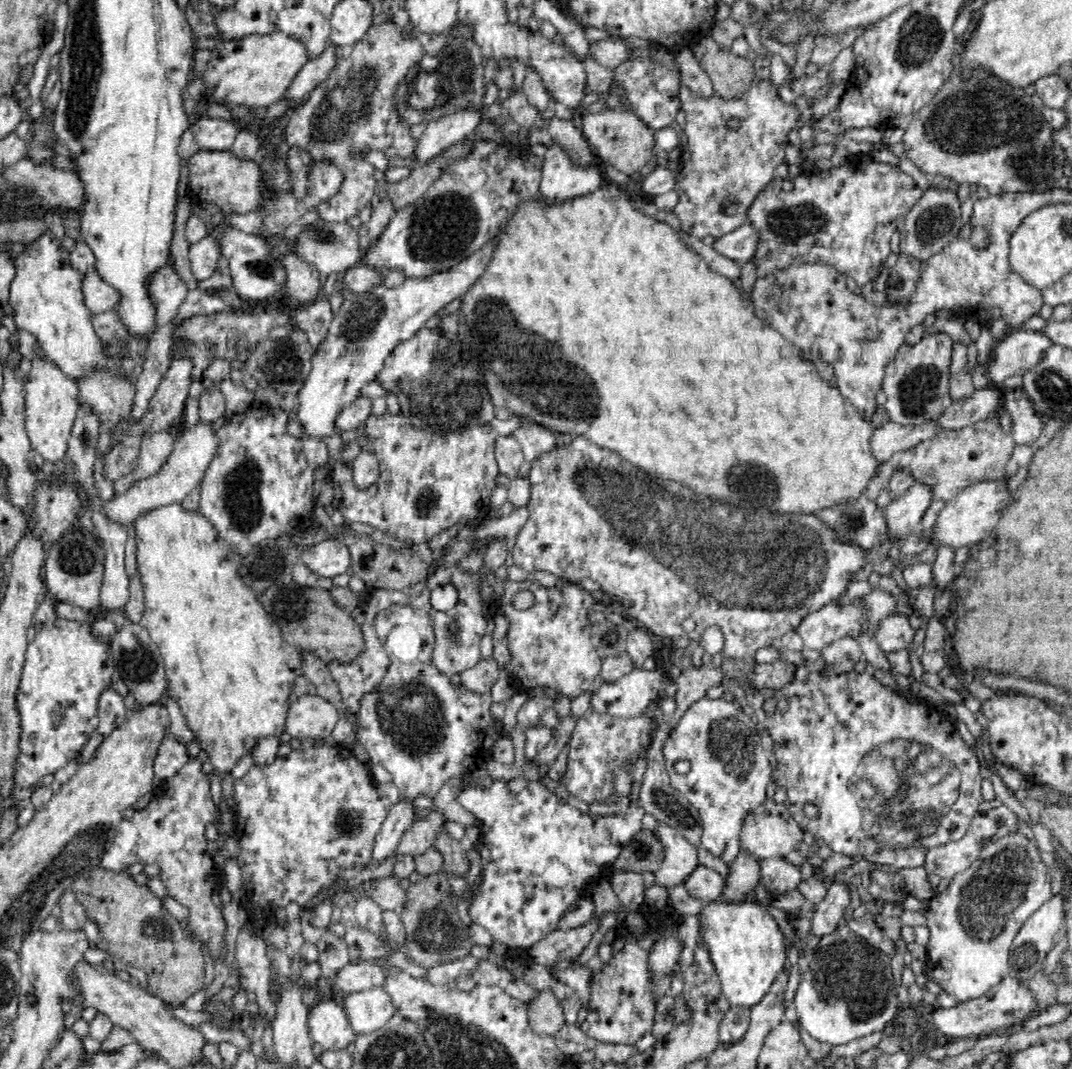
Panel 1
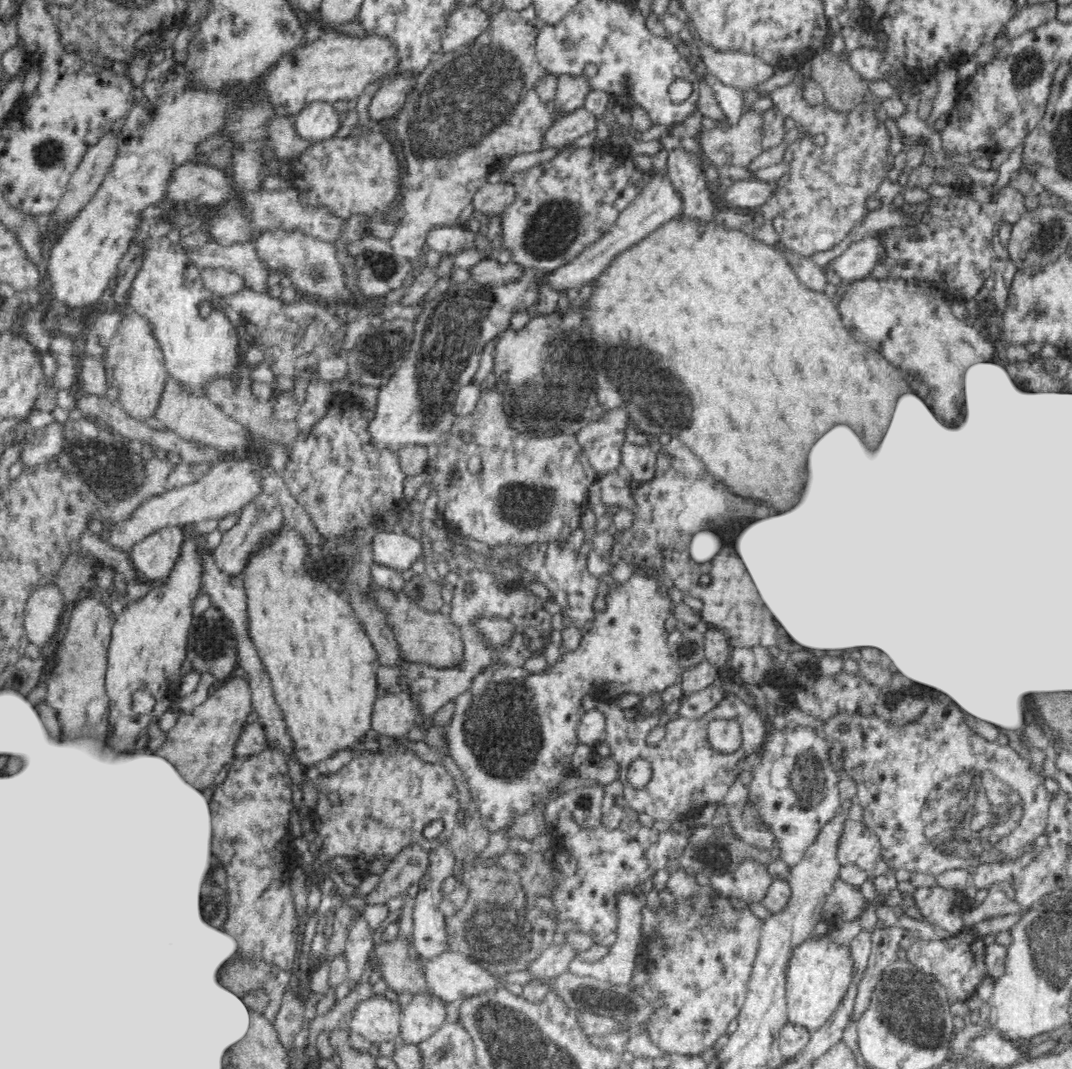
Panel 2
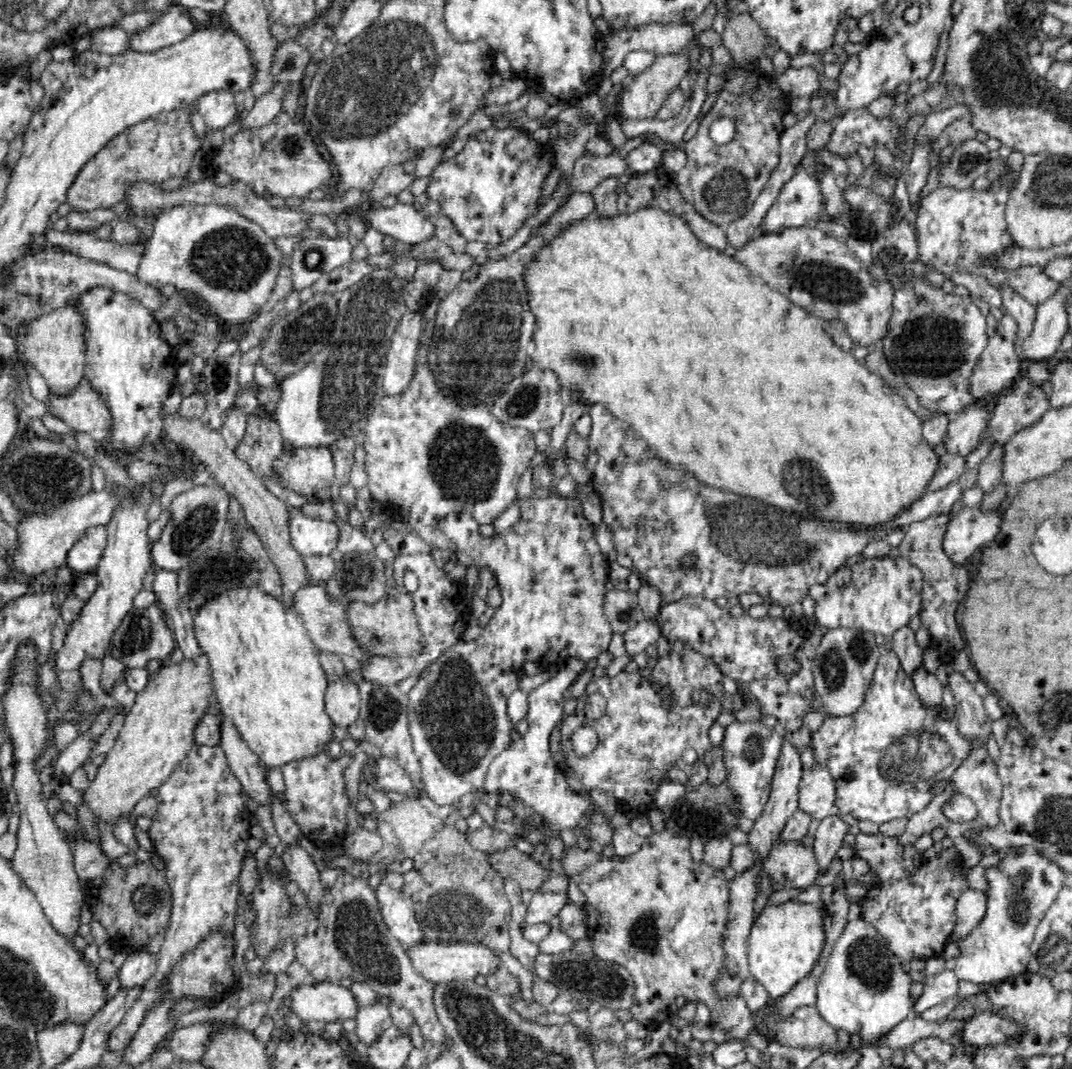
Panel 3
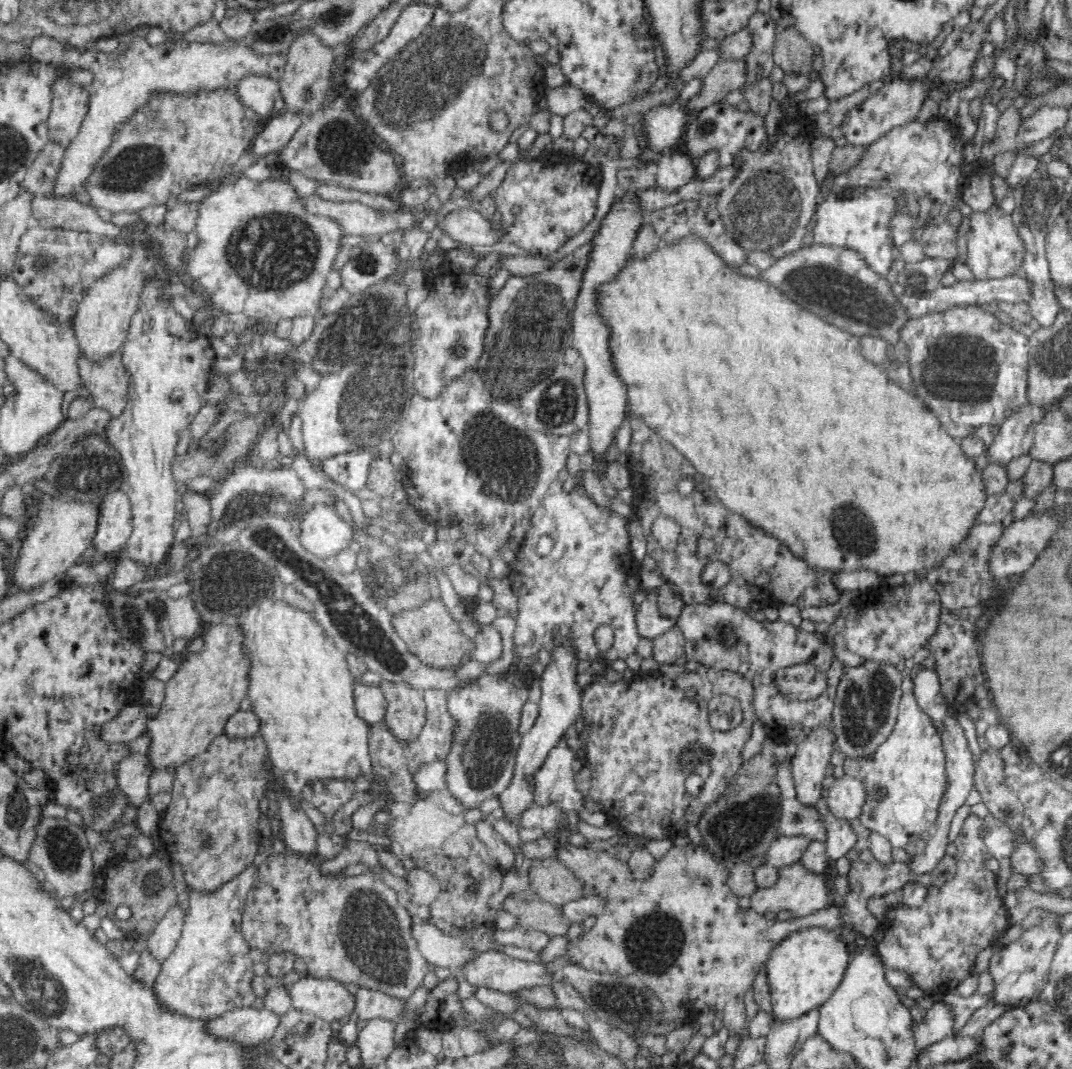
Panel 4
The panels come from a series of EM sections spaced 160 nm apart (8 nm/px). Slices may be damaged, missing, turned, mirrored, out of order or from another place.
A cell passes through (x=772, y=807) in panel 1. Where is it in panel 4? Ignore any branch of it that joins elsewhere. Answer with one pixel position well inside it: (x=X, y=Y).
(x=847, y=797)

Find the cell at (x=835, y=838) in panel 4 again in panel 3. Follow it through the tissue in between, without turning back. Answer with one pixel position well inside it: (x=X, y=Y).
(x=829, y=839)

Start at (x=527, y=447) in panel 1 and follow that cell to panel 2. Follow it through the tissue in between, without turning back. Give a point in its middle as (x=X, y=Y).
(x=642, y=462)

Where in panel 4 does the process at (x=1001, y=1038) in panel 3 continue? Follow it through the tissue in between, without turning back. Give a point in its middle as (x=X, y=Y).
(x=952, y=1049)

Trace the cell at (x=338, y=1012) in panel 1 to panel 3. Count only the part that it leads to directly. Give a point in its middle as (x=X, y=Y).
(x=323, y=1002)

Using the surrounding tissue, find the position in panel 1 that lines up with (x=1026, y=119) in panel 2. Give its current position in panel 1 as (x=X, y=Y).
(x=919, y=90)

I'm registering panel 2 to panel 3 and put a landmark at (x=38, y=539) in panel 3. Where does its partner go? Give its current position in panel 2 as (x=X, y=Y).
(x=109, y=532)

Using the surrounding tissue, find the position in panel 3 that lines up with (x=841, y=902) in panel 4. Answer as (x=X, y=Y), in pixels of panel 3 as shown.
(x=830, y=881)

